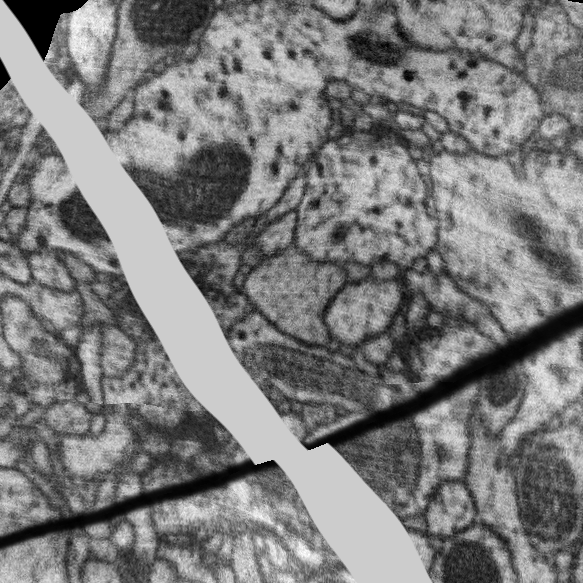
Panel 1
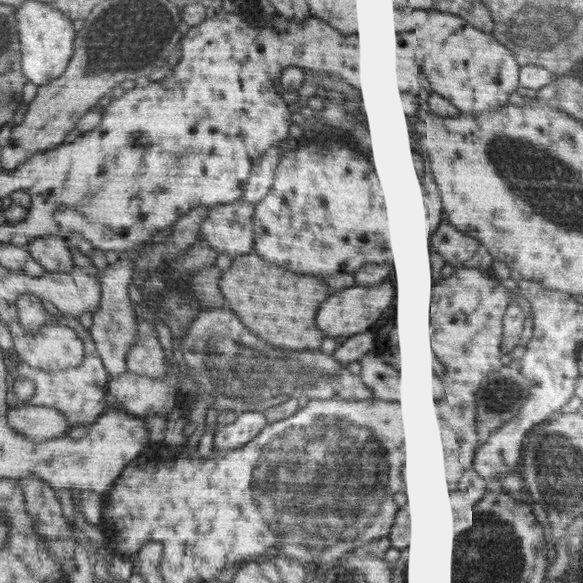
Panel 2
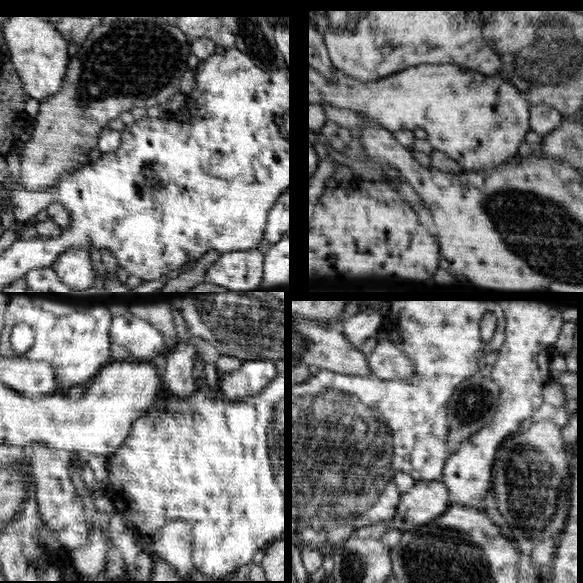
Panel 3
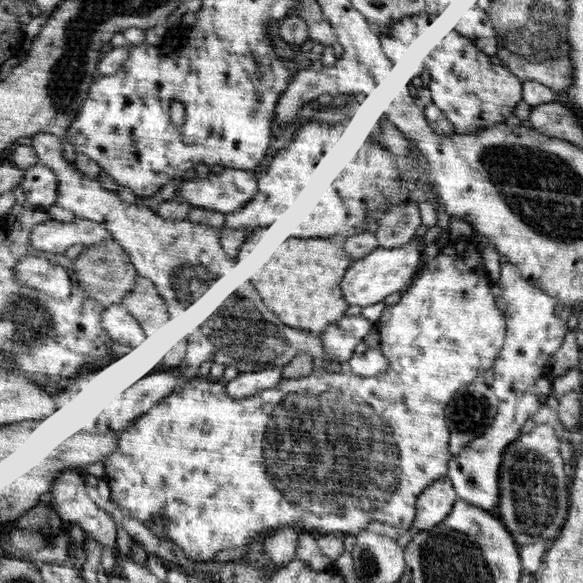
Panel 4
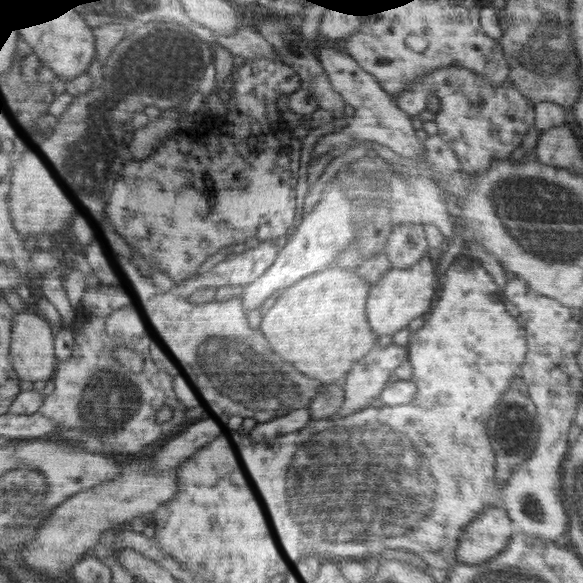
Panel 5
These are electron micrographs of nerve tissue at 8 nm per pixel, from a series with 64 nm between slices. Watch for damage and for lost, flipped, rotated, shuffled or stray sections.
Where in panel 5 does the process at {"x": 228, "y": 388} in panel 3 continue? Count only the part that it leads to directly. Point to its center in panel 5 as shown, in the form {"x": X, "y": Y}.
{"x": 264, "y": 432}

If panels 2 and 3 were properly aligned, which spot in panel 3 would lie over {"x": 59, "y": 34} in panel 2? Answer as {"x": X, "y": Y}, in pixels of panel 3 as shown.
{"x": 53, "y": 53}

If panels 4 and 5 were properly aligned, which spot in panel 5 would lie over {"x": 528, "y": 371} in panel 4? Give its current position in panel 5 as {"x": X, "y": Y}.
{"x": 561, "y": 371}

